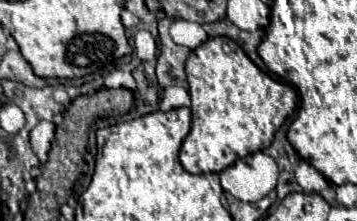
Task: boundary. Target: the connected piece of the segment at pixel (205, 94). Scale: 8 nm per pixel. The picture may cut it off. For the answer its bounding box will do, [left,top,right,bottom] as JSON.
[180,36,296,174]

